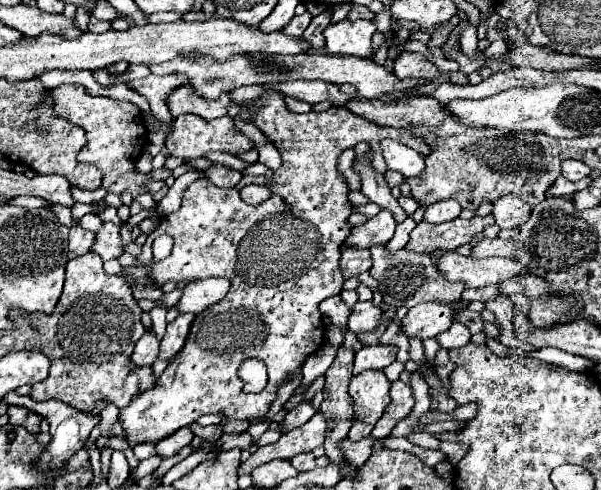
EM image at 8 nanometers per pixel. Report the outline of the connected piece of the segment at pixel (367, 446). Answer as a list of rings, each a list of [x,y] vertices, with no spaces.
[[[373,435],[365,437],[365,439],[357,441],[357,443],[353,443],[353,441],[345,439],[345,443],[343,443],[341,447],[345,449],[345,457],[349,459],[349,463],[351,463],[351,465],[355,465],[355,467],[361,467],[361,465],[365,465],[365,461],[371,457],[373,441],[375,441],[375,439],[373,439]]]

